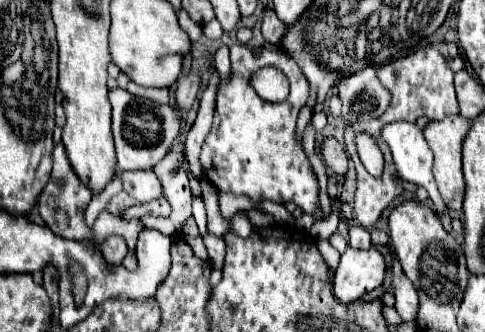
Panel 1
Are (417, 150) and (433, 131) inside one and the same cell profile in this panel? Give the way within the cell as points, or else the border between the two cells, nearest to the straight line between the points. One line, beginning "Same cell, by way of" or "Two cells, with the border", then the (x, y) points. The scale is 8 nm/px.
Two cells, with the border (422, 129), (422, 136), (429, 144), (434, 155), (432, 164), (434, 184), (436, 184), (442, 200), (449, 209)

